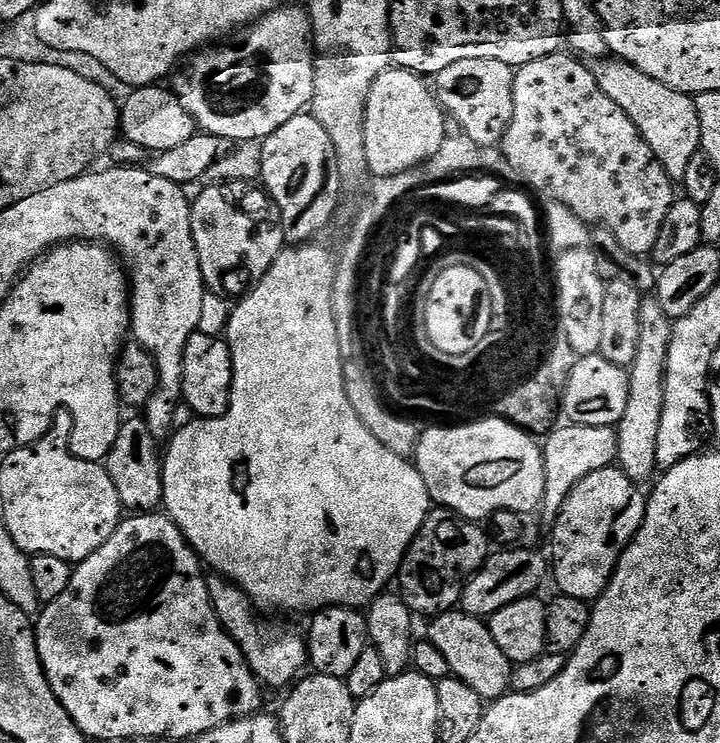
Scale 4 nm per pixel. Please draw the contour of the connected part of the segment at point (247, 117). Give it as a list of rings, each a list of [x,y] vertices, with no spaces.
[[[285,3],[233,31],[223,42],[213,42],[196,49],[175,69],[171,87],[207,135],[221,136],[229,142],[262,142],[274,134],[278,126],[286,126],[290,118],[301,115],[311,105],[317,59],[307,7]]]

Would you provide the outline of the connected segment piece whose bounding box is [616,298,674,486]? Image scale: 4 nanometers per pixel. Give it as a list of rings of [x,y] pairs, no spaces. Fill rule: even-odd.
[[[648,298],[640,306],[640,337],[638,354],[628,372],[630,398],[626,404],[626,414],[616,428],[618,450],[616,464],[620,471],[632,480],[636,486],[644,486],[657,475],[656,455],[658,454],[658,422],[662,422],[664,409],[664,371],[666,358],[672,341],[674,324],[664,315],[655,298]],[[652,476],[652,477],[651,477]]]

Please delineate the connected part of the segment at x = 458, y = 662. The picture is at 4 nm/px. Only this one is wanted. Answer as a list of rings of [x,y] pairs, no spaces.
[[[453,610],[435,617],[430,643],[442,650],[442,658],[446,658],[449,673],[462,681],[474,694],[478,694],[486,702],[495,702],[509,695],[512,687],[514,666],[498,650],[498,642],[490,634],[487,623],[483,619],[467,616],[462,610]]]

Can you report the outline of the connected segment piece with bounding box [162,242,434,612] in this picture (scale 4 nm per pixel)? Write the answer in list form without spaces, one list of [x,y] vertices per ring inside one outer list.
[[[309,242],[303,246],[288,246],[280,253],[280,256],[274,262],[274,266],[270,266],[270,270],[262,278],[262,282],[258,282],[258,286],[252,289],[247,296],[239,301],[240,304],[231,309],[228,317],[228,327],[226,329],[226,339],[228,348],[232,352],[232,395],[228,401],[228,413],[221,416],[219,420],[211,422],[193,422],[190,426],[179,429],[167,441],[166,451],[163,453],[164,462],[164,503],[163,511],[169,520],[176,524],[178,530],[184,535],[186,542],[196,551],[197,556],[215,575],[221,576],[229,584],[235,585],[248,597],[253,605],[261,604],[264,608],[289,608],[292,612],[300,612],[303,608],[312,608],[311,610],[324,610],[329,606],[335,606],[340,610],[360,610],[365,606],[371,605],[377,596],[385,591],[384,588],[388,583],[397,579],[400,566],[404,562],[404,556],[408,552],[409,546],[416,541],[416,536],[424,528],[424,523],[430,519],[430,510],[433,511],[434,505],[430,494],[426,490],[426,484],[422,482],[422,476],[416,472],[415,463],[409,462],[405,457],[394,454],[390,450],[386,450],[386,446],[382,446],[382,442],[378,442],[378,438],[374,438],[374,434],[370,434],[370,430],[366,430],[366,426],[362,426],[362,422],[358,418],[358,414],[354,414],[354,406],[350,406],[350,398],[346,398],[346,386],[344,385],[344,366],[345,357],[340,354],[340,343],[338,342],[338,326],[334,326],[334,302],[332,301],[332,291],[334,290],[334,278],[336,277],[336,266],[338,256],[335,251],[331,252],[328,248],[323,248],[320,242]]]

